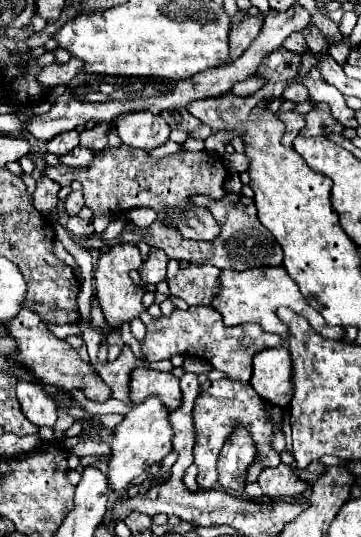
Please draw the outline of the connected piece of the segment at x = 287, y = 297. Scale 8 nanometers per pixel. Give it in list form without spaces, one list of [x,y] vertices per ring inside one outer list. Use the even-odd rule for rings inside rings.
[[[258,267],[258,269],[250,269],[250,271],[222,271],[220,295],[212,301],[212,307],[220,309],[220,313],[224,317],[224,325],[234,327],[234,325],[244,325],[244,323],[258,323],[264,331],[276,333],[286,341],[288,339],[288,325],[284,325],[280,321],[280,317],[276,315],[276,309],[282,305],[290,307],[298,315],[306,317],[306,321],[322,337],[326,337],[326,339],[342,339],[344,337],[342,327],[330,327],[324,321],[324,317],[306,303],[298,285],[290,279],[290,275],[286,273],[284,267]]]

